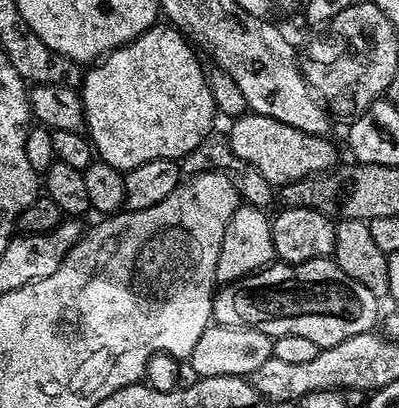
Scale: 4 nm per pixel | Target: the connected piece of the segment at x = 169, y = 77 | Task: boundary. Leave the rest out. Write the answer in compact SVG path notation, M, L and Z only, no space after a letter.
M154 24L132 42L108 51L100 61L84 71L79 87L87 137L96 157L122 172L139 168L139 164L147 164L147 160L180 160L215 130L213 117L217 118L219 113L212 98L207 70L197 59L198 51L176 26L161 25Z

